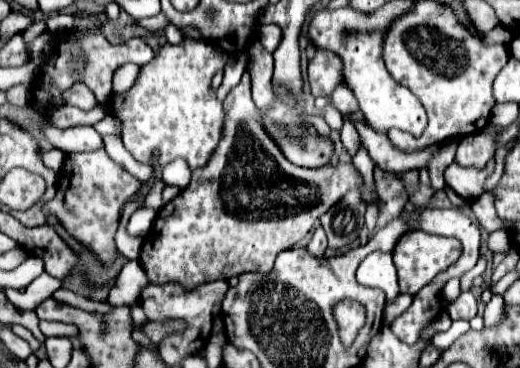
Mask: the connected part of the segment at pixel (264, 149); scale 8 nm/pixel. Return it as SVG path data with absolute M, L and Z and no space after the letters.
M245 69L239 85L229 91L223 101L223 109L225 129L217 149L201 169L193 171L191 183L157 211L157 219L153 221L149 235L144 238L139 261L151 283L179 283L185 291L189 291L195 289L195 285L215 279L231 279L247 271L269 273L277 253L291 249L297 241L301 241L311 231L313 223L349 189L359 187L365 201L373 203L369 189L363 185L361 175L351 163L305 169L285 159L281 149L277 149L277 143L261 125L261 115L251 99L249 69Z

